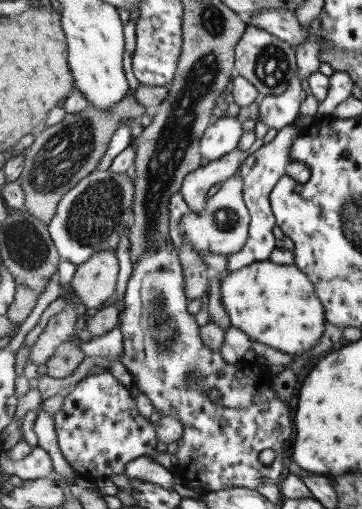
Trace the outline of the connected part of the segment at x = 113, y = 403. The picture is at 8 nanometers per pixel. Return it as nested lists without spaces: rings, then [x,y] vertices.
[[[113,370],[87,375],[67,396],[62,410],[56,413],[57,442],[71,467],[81,477],[95,481],[111,474],[125,474],[129,462],[149,455],[170,471],[178,466],[175,454],[161,452],[157,428],[139,412],[136,393],[115,377]]]

